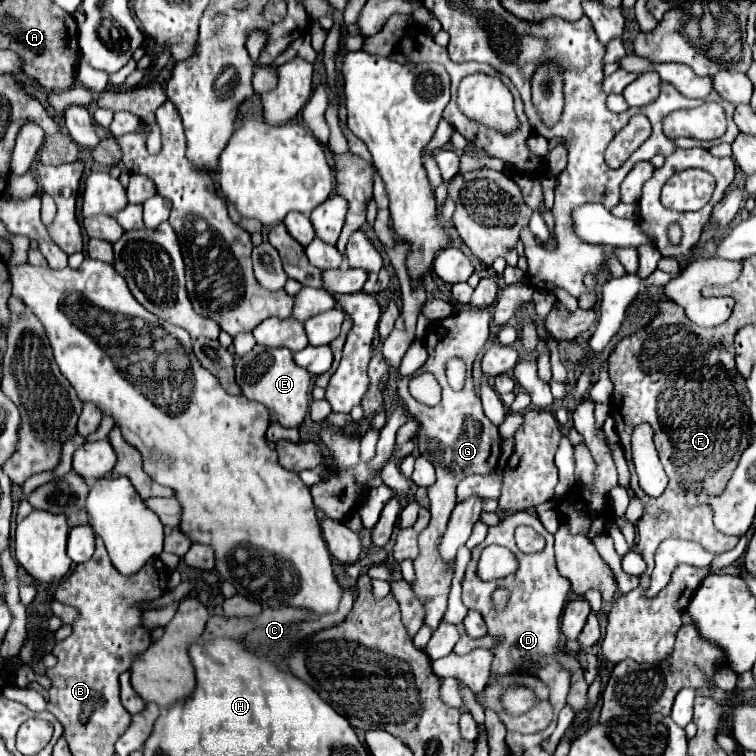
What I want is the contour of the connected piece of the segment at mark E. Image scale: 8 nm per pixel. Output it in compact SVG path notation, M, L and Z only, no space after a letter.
M256 344L248 354L236 360L236 384L242 388L248 400L260 402L272 410L278 424L286 428L300 426L312 402L312 378L304 368L294 364L292 352L288 348L270 348Z

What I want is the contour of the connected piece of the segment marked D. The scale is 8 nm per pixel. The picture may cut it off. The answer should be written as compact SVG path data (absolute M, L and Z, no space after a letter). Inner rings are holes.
M512 512L510 516L504 516L498 526L490 526L486 540L474 548L472 560L468 562L466 576L462 582L464 606L478 610L484 616L484 622L488 626L488 636L496 638L496 646L490 648L494 660L492 660L488 684L504 674L520 674L520 672L536 674L548 686L550 702L554 706L554 720L550 722L548 728L555 728L556 723L554 722L558 720L558 712L566 706L566 696L570 690L570 670L566 670L556 658L556 654L560 652L560 646L562 646L560 616L562 616L568 592L570 592L570 584L564 576L560 576L560 572L556 568L556 560L554 560L554 536L550 532L546 532L540 518L532 512ZM520 524L532 526L538 534L542 534L542 538L546 540L546 548L540 554L524 554L518 550L518 546L514 542L514 530ZM490 544L500 544L500 546L506 546L510 552L514 552L514 556L518 558L518 570L506 578L484 582L478 578L476 566L478 566L480 552ZM498 586L506 586L512 592L508 610L504 610L504 612L496 612L490 606L490 594Z

